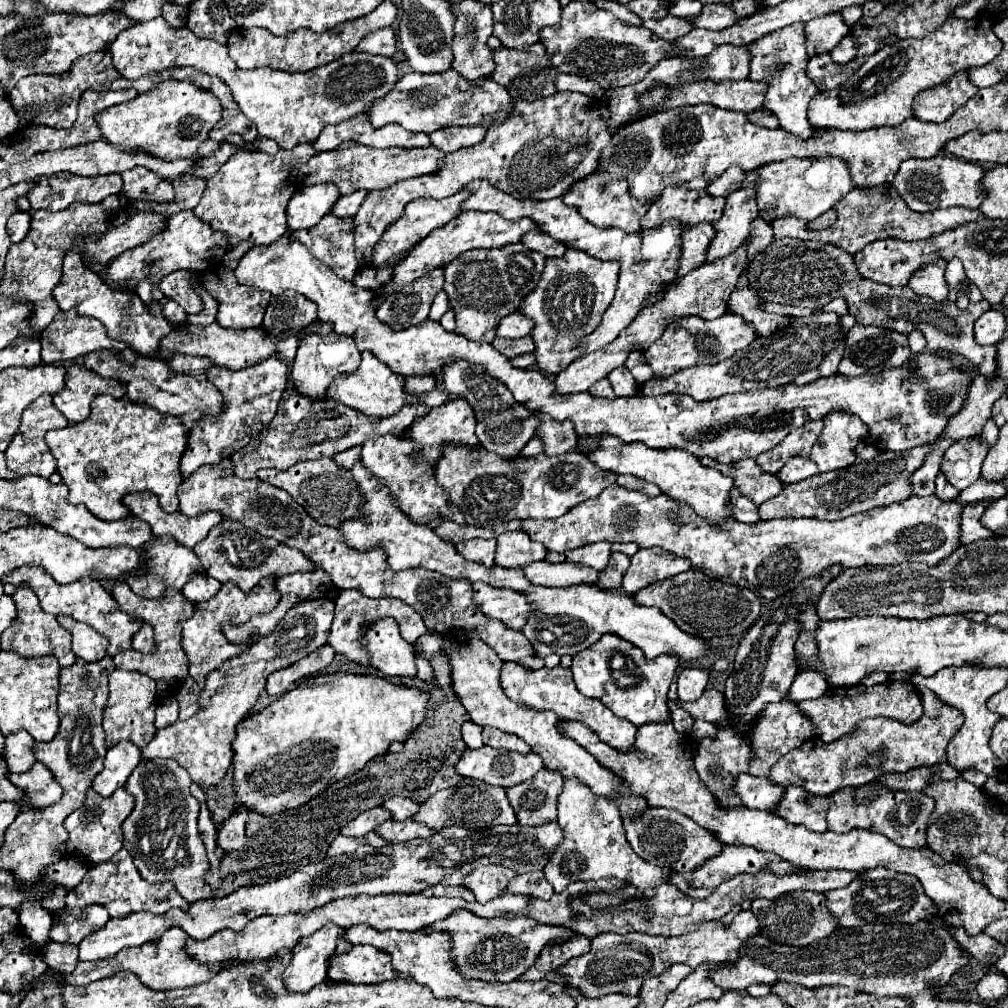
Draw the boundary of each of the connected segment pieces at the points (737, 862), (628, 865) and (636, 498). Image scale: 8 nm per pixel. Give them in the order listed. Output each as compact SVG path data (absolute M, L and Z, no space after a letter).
M724 845L724 853L708 859L704 867L692 871L690 885L696 889L714 889L736 873L756 873L768 869L772 873L790 873L796 867L778 855L756 851L744 845Z
M578 779L564 781L564 791L558 797L558 825L564 831L564 839L560 841L560 847L556 847L556 851L552 853L552 861L544 867L544 875L552 883L554 893L564 891L568 883L602 877L614 877L638 889L648 889L666 883L672 875L666 867L652 867L652 863L640 859L632 851L624 835L618 807L604 797L592 795L592 791Z
M610 485L596 499L584 501L558 519L524 521L522 531L526 531L532 541L544 543L548 551L558 553L596 541L634 541L640 547L656 545L690 559L692 567L710 569L734 583L746 581L758 595L776 599L792 591L794 581L814 577L834 563L842 563L844 567L900 565L904 561L918 561L928 567L938 565L960 547L960 515L964 505L968 503L942 501L934 495L908 497L840 521L770 519L750 525L730 519L716 529L690 507L666 495L650 499L644 493Z

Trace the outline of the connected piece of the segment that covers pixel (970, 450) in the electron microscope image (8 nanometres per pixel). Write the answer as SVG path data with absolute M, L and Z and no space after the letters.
M978 437L960 439L944 453L942 473L956 489L962 491L980 477L980 467L986 453L988 445L982 443Z

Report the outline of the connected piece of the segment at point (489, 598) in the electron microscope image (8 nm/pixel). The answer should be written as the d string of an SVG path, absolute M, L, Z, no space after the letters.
M472 583L474 603L490 619L500 619L508 629L522 631L528 621L528 599L520 591L508 591L498 587L488 587L486 583Z

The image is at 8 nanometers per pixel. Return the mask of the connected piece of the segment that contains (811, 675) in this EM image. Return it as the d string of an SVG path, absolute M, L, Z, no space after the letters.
M802 671L796 675L792 687L790 687L790 699L792 701L804 701L804 699L816 699L828 689L828 683L816 673L816 671Z

